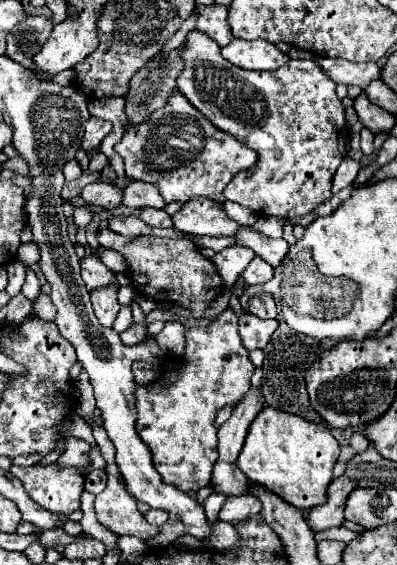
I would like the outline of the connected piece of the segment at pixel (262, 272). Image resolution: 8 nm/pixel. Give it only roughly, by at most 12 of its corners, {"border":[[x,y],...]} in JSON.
{"border":[[254,257],[242,273],[246,285],[270,281],[272,265],[262,257]]}

